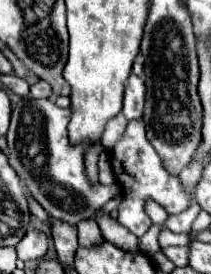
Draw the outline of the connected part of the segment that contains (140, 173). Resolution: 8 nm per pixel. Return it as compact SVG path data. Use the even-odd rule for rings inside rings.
M142 119L128 123L126 131L116 141L116 145L110 153L110 165L114 169L116 181L122 185L122 203L118 205L118 223L122 227L126 227L130 233L134 233L136 237L142 237L152 225L150 217L144 211L144 205L146 205L148 199L162 205L168 211L168 215L182 213L192 203L192 197L184 191L184 187L180 183L180 177L168 175L168 171L162 167L162 161L160 161L158 153L154 151L154 147L146 139ZM118 165L120 165L120 169L118 169Z

